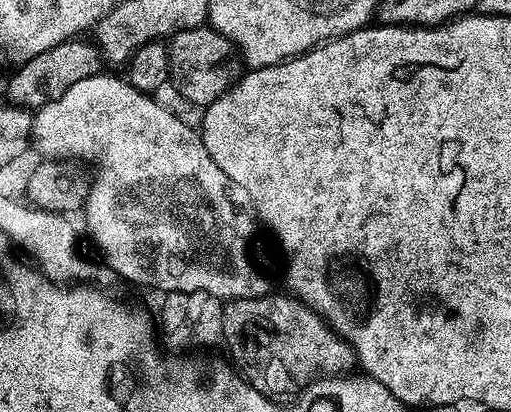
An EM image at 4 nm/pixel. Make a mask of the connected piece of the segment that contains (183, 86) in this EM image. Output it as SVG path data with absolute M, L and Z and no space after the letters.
M203 26L175 32L169 37L168 47L170 84L188 103L199 104L199 109L204 110L212 102L216 102L216 98L223 96L239 75L240 60L234 43L221 36L215 28Z

